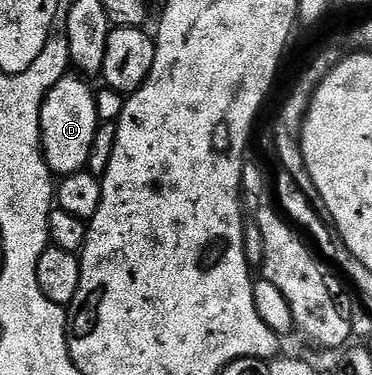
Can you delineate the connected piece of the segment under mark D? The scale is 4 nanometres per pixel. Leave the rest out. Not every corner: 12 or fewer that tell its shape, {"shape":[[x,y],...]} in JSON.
{"shape":[[83,77],[54,84],[40,148],[56,176],[81,173],[102,126]]}

